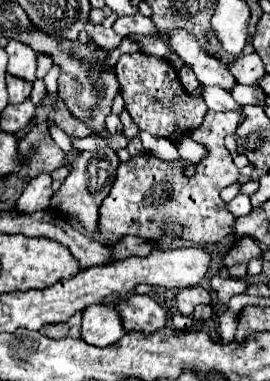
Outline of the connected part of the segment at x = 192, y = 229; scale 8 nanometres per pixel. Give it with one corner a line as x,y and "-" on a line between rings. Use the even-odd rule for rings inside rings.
208,111
202,125
190,133
192,139
206,145
208,155
198,163
196,175
186,179
182,175
182,167
190,165
190,161
162,161
154,155
138,155
128,163
118,165
116,181
102,201
98,211
98,233
94,233
94,241
102,241
102,245
114,245
126,235
138,235
148,241
158,241
164,233
166,223
176,223
182,227
180,237
184,241
196,245
212,245
224,243
224,237
230,233
230,225
234,223
232,213
226,211
226,203
218,197
220,191
232,183
236,183
238,167
232,165
232,155
224,147
224,137
234,135
240,111
230,113
214,113

